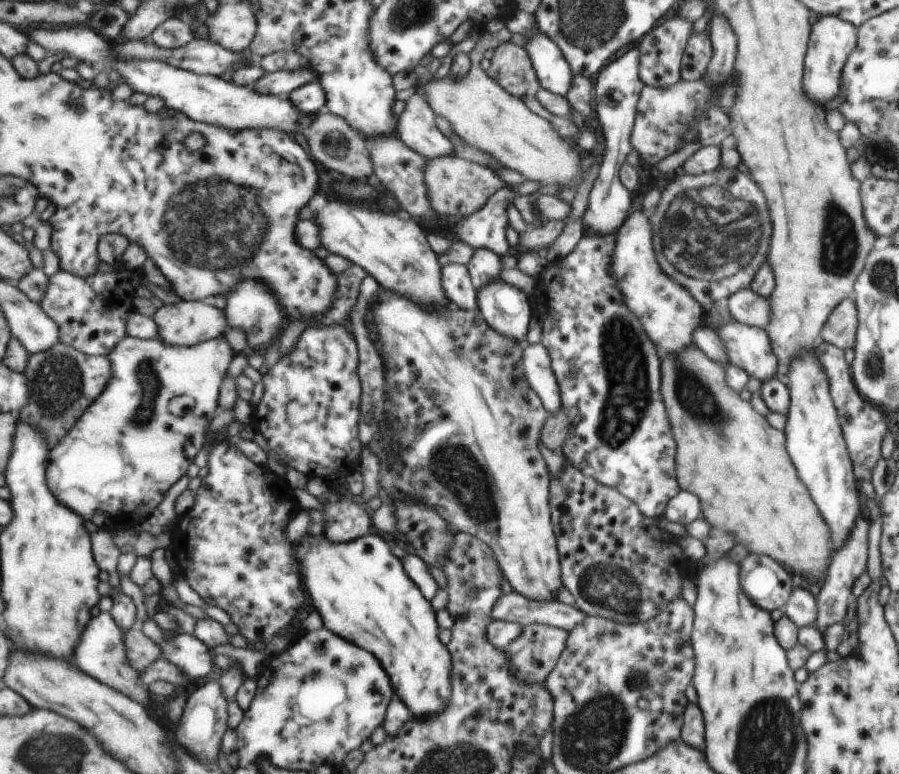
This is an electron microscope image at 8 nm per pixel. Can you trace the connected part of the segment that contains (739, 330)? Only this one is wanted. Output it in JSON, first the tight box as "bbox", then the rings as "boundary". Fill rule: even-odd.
{"bbox":[715,317,779,382],"boundary":[[[727,317],[725,319],[727,324],[720,324],[715,329],[715,332],[720,336],[720,340],[722,340],[724,348],[726,348],[730,365],[742,368],[744,372],[748,373],[748,376],[760,380],[760,382],[766,382],[773,377],[778,377],[779,361],[777,360],[777,354],[773,352],[772,342],[769,340],[769,334],[766,330],[742,324],[741,321],[733,322]]]}

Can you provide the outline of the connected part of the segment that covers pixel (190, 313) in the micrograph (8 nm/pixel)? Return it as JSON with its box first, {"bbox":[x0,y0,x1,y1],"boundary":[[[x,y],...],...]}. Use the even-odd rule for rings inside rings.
{"bbox":[153,300,227,347],"boundary":[[[183,300],[178,304],[164,304],[153,317],[160,326],[161,338],[169,345],[191,347],[226,336],[227,311],[220,310],[212,302]]]}

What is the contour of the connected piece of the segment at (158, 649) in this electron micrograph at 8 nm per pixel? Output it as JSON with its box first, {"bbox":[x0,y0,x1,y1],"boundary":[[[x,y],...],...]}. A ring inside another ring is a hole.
{"bbox":[126,625,165,671],"boundary":[[[140,625],[126,633],[126,646],[129,649],[130,662],[140,671],[148,670],[165,656],[162,646],[148,636]]]}

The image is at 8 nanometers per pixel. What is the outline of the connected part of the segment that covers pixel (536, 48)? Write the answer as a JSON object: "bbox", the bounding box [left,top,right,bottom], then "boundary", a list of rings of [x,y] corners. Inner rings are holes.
{"bbox":[505,10,574,96],"boundary":[[[519,10],[506,19],[505,26],[512,35],[522,34],[526,38],[523,48],[532,60],[540,86],[548,92],[566,96],[574,74],[560,47],[540,32],[535,16]]]}

